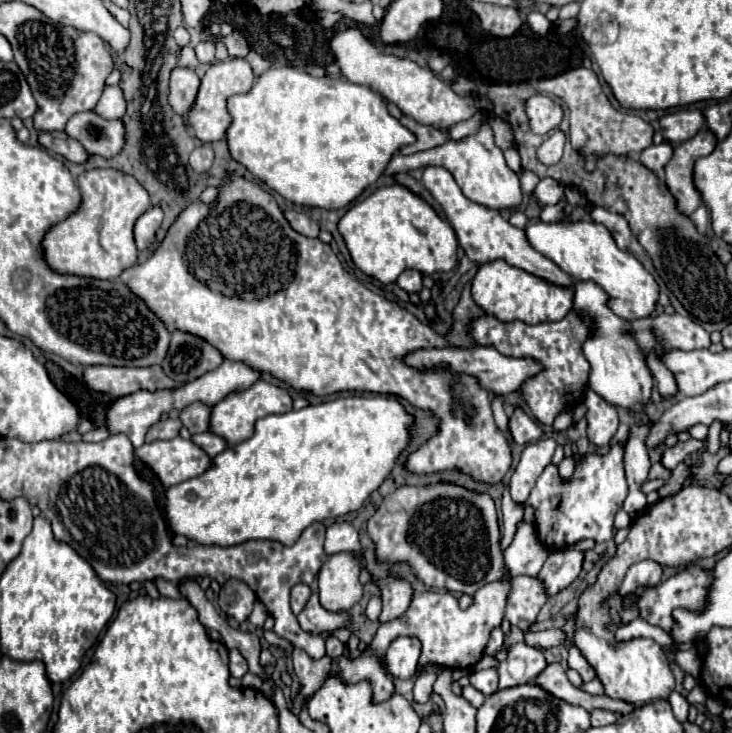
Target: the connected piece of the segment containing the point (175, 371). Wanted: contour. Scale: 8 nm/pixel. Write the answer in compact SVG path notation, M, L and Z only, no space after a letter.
M174 331L162 369L166 369L170 377L178 377L178 381L192 381L194 377L214 371L222 361L220 351L208 341L184 331Z

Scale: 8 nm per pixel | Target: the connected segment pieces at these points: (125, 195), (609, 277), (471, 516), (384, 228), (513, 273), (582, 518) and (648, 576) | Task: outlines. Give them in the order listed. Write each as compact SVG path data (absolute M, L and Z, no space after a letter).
M92 169L78 175L82 205L62 223L54 225L44 241L44 257L48 249L48 265L58 273L70 273L94 279L118 279L120 273L138 261L134 243L134 223L152 203L148 191L130 175L118 169Z
M528 219L524 233L528 243L542 255L550 257L564 273L578 277L578 281L594 281L602 285L602 289L614 297L614 313L620 317L634 321L638 317L652 315L658 301L658 283L634 255L618 249L612 233L604 225L594 221L574 223L570 219L552 223L542 219Z
M448 483L426 487L400 487L394 493L386 495L378 511L370 517L368 535L376 543L378 561L408 561L412 571L426 585L436 589L472 595L482 585L486 585L486 581L496 581L504 575L504 559L500 551L500 531L494 501L484 493L474 493L464 487Z
M398 183L380 187L372 195L368 195L364 201L352 205L344 213L344 217L338 221L338 231L350 251L354 265L362 273L366 273L386 285L396 283L398 275L404 269L418 269L420 273L430 275L436 271L450 271L458 263L458 257L456 257L458 241L456 241L454 229L448 225L448 221L440 219L426 201L422 201L416 193L412 193L410 189L406 189L404 185L398 185Z
M492 261L480 265L478 273L472 279L472 299L486 315L494 315L498 321L524 321L536 325L542 321L560 321L572 309L574 291L558 285L550 285L540 277L534 277L522 269L506 265L506 261Z
M622 445L610 447L608 451L596 451L584 455L576 463L576 471L570 481L558 477L558 467L548 465L540 475L536 487L530 493L526 505L534 507L534 523L538 539L546 549L562 549L580 539L608 541L614 537L614 515L622 509L628 495L628 485L622 469Z
M640 561L640 563L634 563L628 569L618 595L620 597L634 595L638 589L642 589L642 587L654 587L660 581L662 581L662 567L656 561Z

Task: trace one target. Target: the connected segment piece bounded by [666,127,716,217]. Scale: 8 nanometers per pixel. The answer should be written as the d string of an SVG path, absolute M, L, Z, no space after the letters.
M702 127L692 139L674 147L672 159L666 163L666 187L676 199L676 207L682 215L692 215L700 205L702 197L692 183L692 169L696 159L714 151L716 137Z

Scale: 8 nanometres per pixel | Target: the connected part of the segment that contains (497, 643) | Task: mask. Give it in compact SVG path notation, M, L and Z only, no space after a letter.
M498 627L498 629L494 629L494 633L492 633L492 639L490 639L490 643L488 643L488 651L486 651L486 655L494 657L496 651L498 651L502 645L504 645L504 633L502 633L500 627Z

